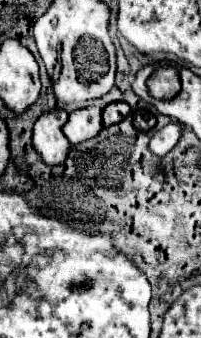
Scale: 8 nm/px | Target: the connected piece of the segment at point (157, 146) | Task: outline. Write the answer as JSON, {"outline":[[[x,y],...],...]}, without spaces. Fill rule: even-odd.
{"outline":[[[172,121],[172,123],[168,123],[164,129],[160,129],[160,131],[150,139],[148,149],[150,149],[154,155],[162,157],[162,155],[166,155],[166,153],[170,153],[170,151],[174,149],[174,145],[176,145],[178,139],[180,139],[180,133],[182,133],[180,123]]]}

